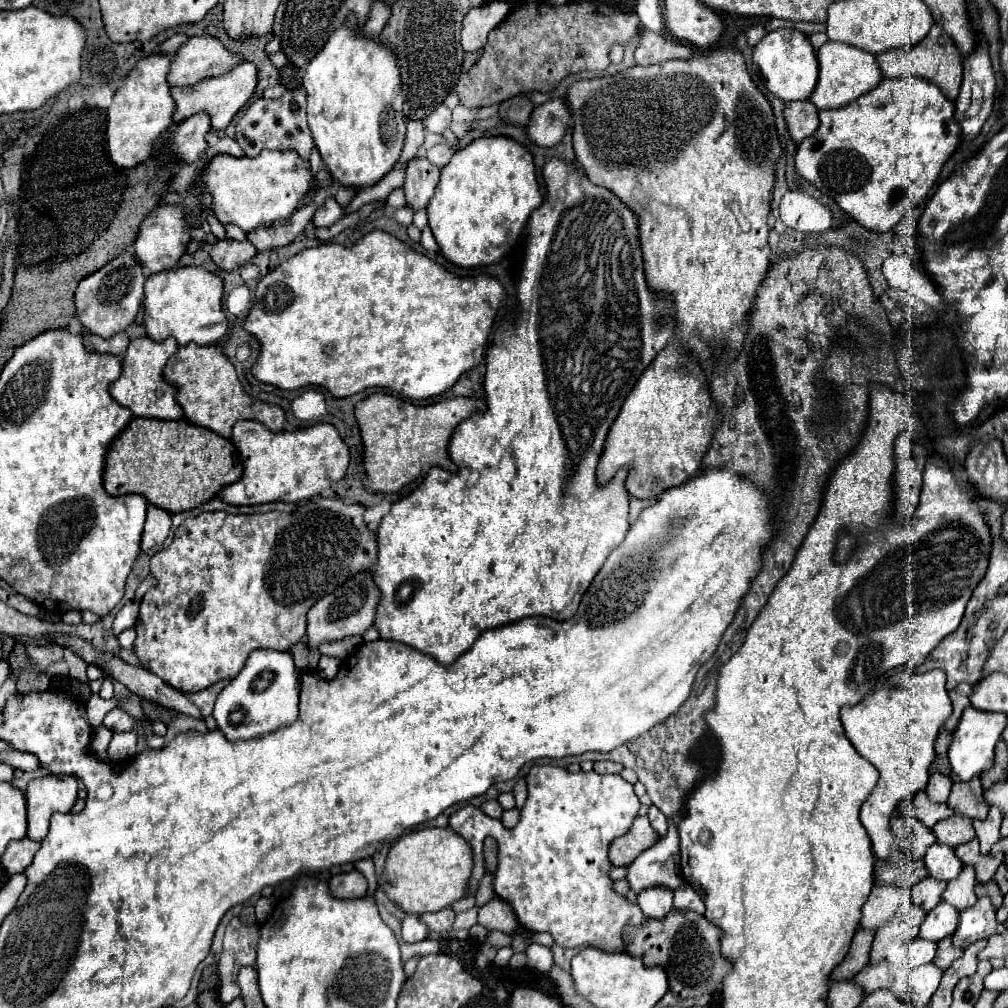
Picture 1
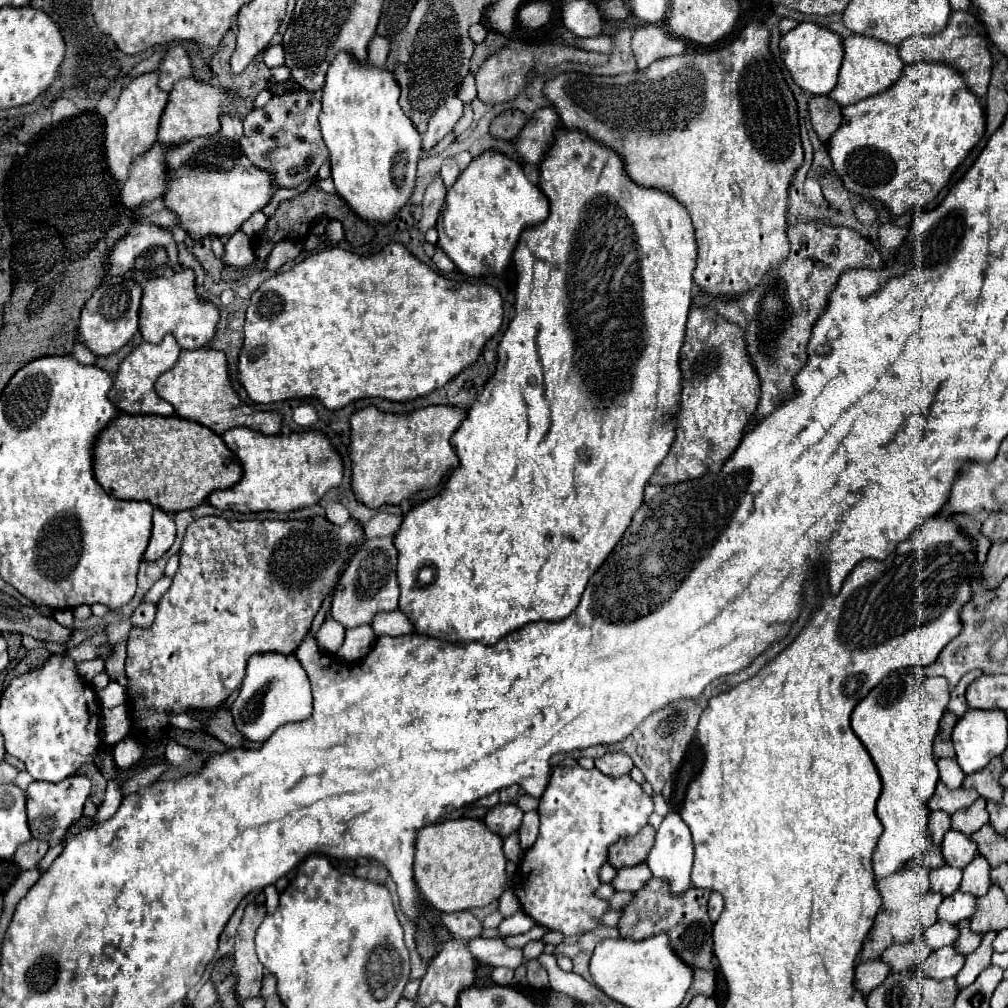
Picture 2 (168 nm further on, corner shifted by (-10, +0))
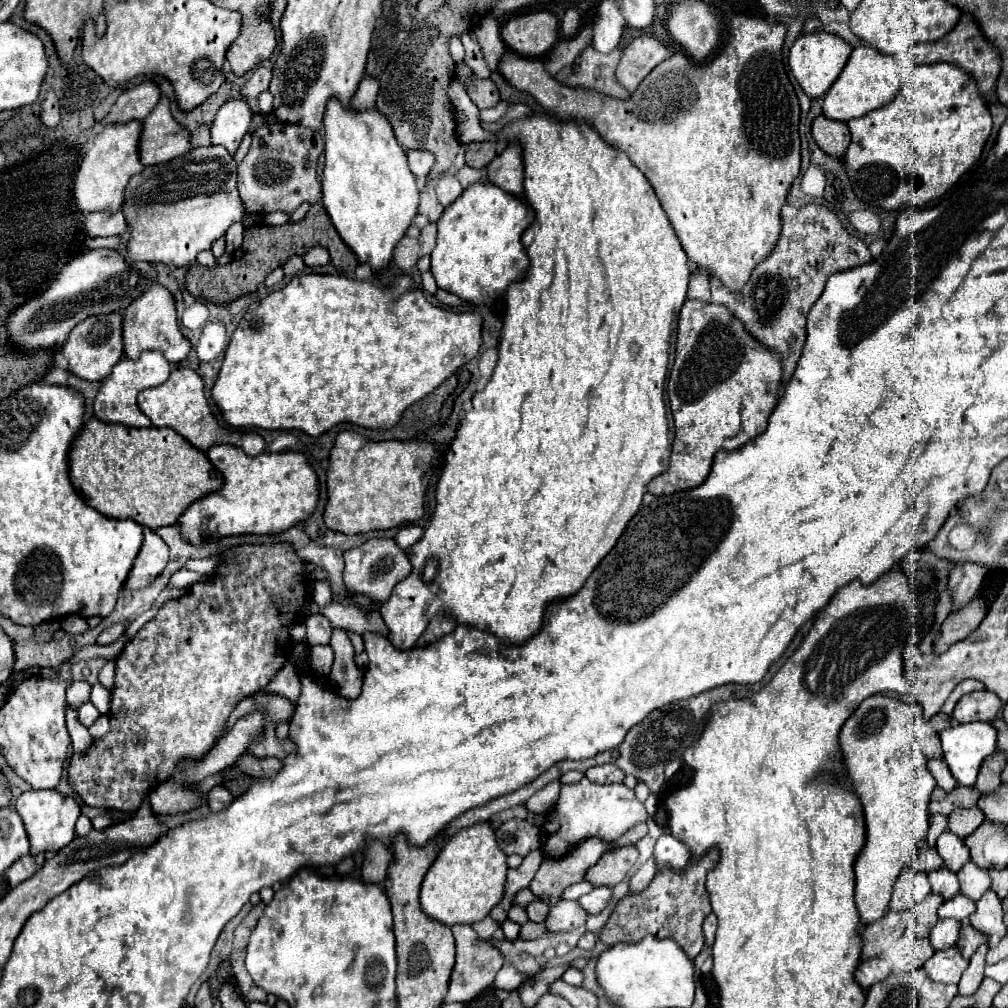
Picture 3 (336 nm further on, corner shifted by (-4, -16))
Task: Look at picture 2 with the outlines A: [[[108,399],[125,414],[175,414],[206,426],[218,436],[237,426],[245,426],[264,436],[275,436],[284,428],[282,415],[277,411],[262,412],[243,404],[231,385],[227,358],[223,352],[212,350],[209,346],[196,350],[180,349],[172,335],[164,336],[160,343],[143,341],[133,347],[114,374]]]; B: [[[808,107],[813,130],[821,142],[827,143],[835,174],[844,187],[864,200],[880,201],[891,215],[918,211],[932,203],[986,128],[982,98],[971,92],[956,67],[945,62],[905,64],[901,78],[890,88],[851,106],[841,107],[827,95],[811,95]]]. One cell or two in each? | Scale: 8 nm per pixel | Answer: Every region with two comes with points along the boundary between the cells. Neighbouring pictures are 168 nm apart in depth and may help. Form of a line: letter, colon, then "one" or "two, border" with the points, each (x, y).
A: two, border (181, 349), (173, 366), (164, 371), (154, 381), (154, 390), (171, 405), (175, 413)
B: two, border (842, 107), (840, 124), (828, 139), (828, 143)

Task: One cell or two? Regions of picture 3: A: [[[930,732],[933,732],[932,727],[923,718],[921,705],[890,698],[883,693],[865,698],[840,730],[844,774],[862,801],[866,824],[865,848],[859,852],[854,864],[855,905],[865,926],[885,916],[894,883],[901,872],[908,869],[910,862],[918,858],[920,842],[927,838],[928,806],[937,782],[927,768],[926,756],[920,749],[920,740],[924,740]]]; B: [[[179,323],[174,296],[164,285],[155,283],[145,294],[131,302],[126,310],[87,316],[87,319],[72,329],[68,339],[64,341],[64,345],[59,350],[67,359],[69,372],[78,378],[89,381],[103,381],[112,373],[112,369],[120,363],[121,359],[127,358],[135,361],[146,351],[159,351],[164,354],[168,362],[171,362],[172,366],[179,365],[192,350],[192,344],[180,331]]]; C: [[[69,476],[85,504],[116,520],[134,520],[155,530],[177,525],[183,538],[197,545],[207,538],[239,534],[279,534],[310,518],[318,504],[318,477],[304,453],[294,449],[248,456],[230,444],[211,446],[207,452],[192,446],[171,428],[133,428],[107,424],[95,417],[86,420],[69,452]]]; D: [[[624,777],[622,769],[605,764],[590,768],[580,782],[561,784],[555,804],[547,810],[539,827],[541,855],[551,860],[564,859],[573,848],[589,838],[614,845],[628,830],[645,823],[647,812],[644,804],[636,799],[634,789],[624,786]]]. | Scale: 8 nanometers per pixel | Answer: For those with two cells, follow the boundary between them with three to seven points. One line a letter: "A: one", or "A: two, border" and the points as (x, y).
A: one
B: two, border (123, 311), (122, 343), (124, 357)
C: two, border (205, 452), (221, 473), (223, 485), (196, 499), (179, 517), (177, 525)
D: two, border (584, 777), (598, 784), (622, 783)

